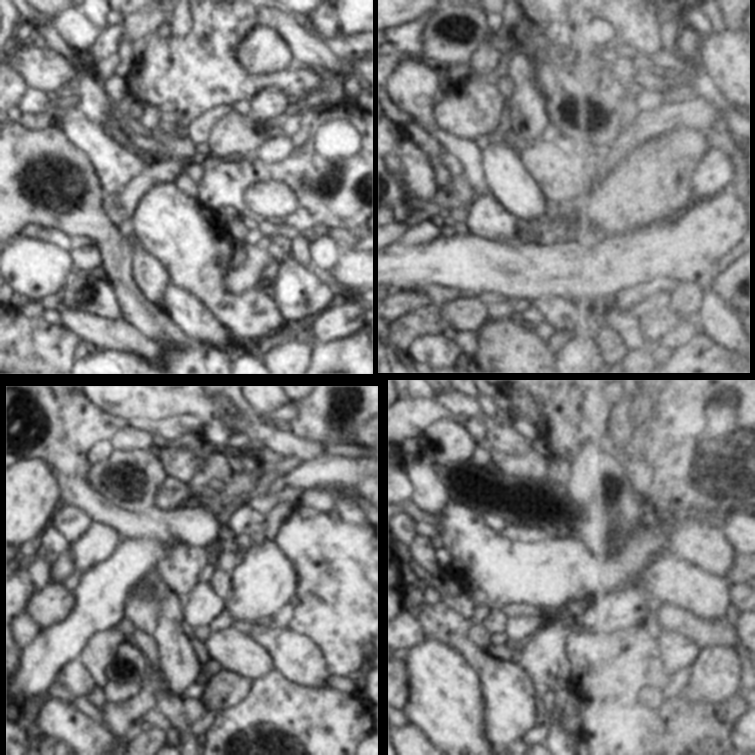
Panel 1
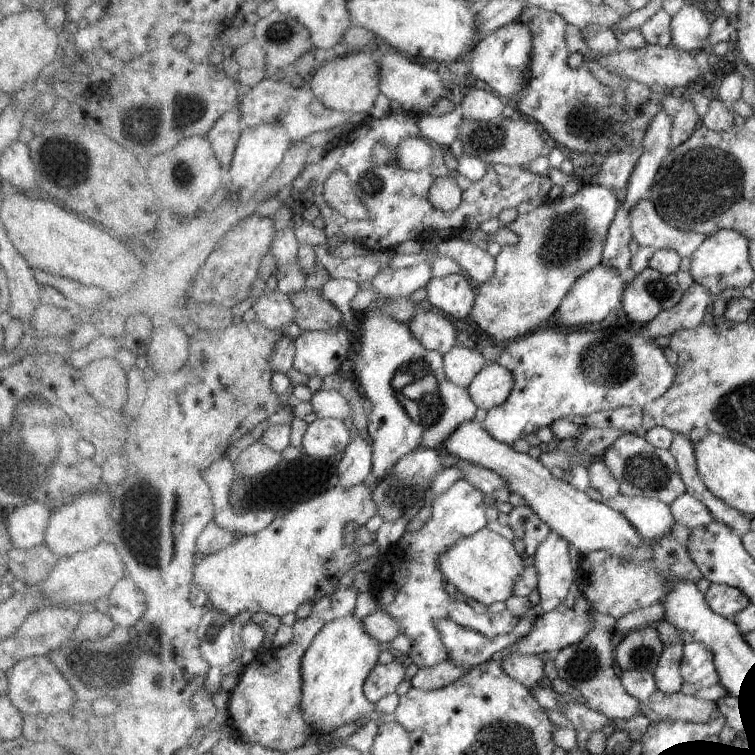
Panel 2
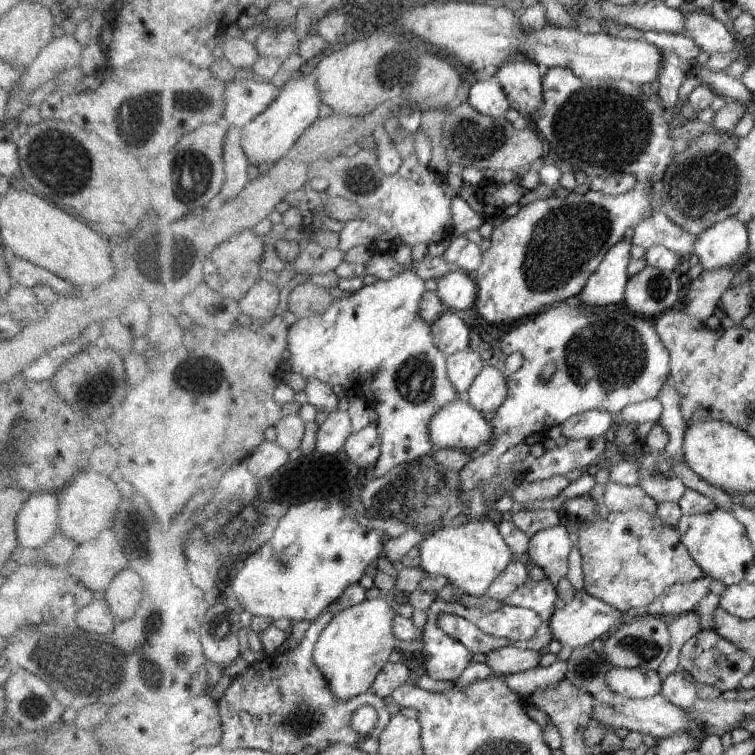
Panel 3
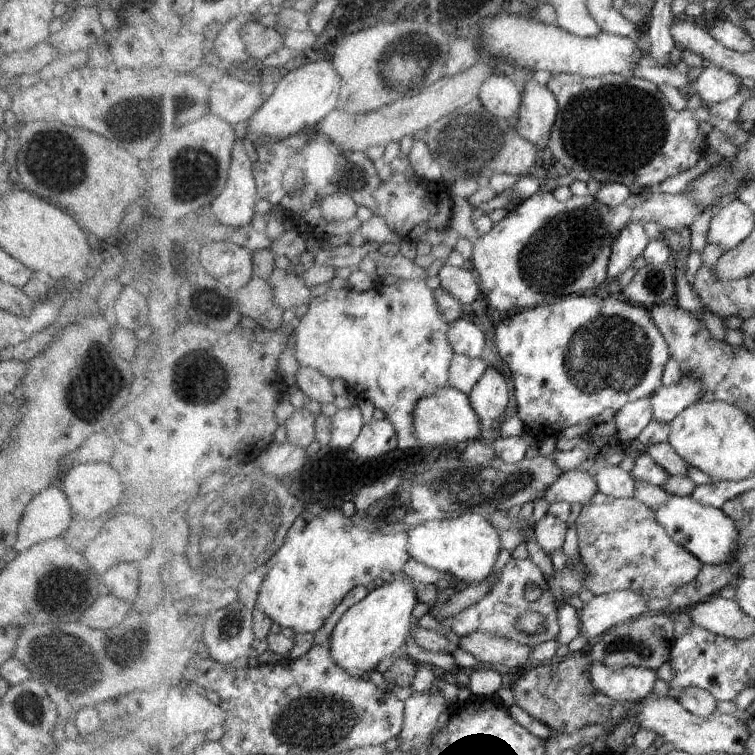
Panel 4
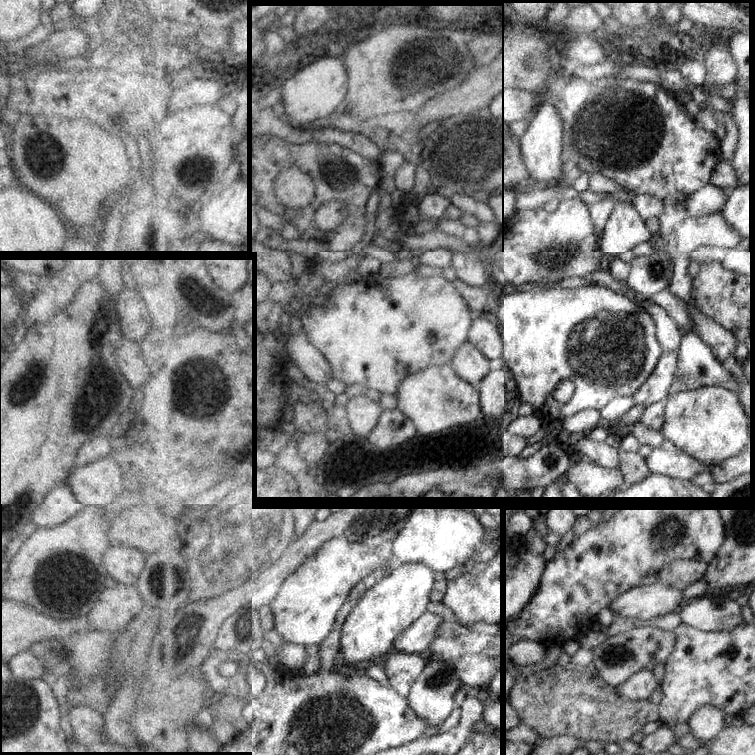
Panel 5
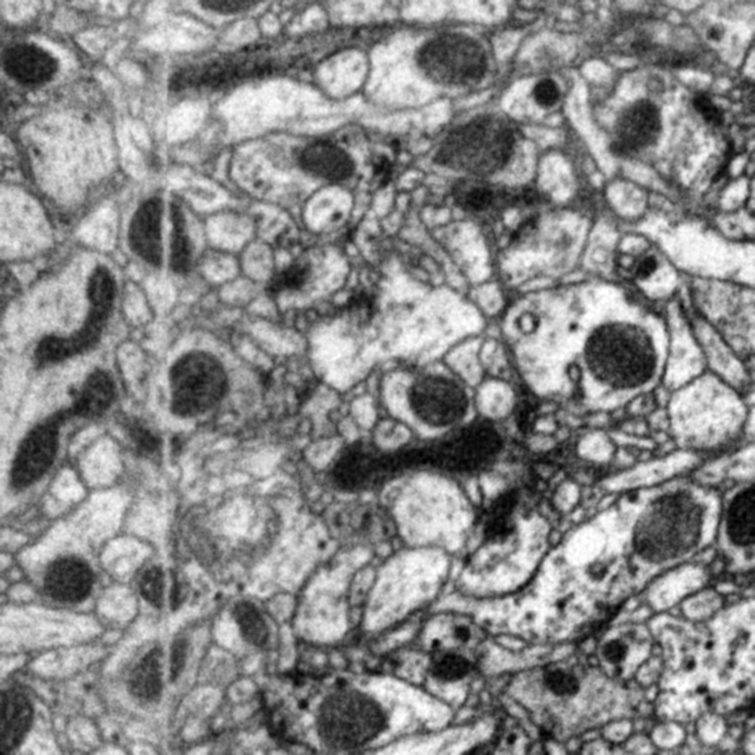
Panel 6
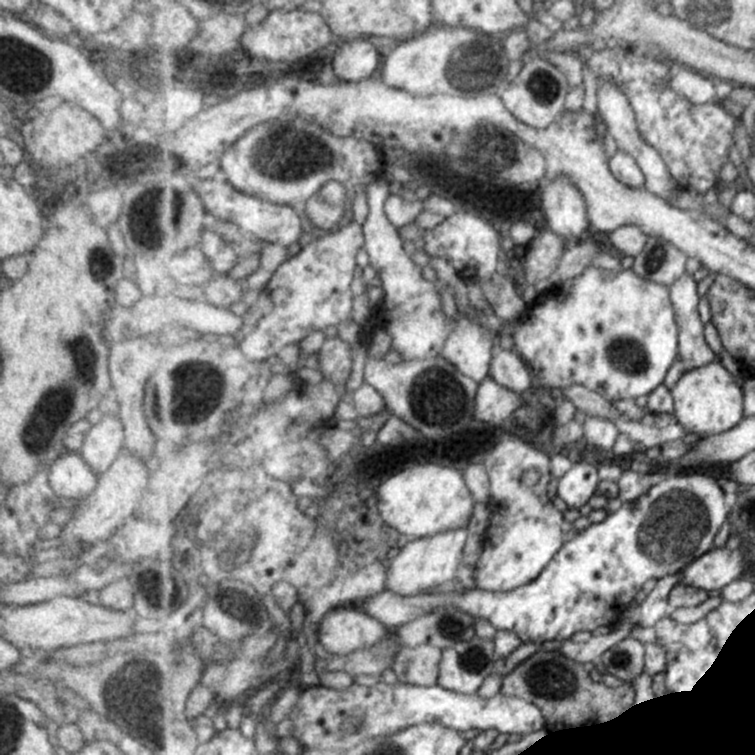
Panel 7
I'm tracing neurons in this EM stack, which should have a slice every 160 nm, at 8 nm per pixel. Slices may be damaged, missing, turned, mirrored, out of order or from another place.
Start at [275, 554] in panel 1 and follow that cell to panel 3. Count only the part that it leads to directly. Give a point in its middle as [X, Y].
[472, 556]

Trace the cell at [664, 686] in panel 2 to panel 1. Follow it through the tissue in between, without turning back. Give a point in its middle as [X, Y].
[99, 648]

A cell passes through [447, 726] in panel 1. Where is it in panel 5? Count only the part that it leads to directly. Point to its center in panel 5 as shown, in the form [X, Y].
[401, 597]

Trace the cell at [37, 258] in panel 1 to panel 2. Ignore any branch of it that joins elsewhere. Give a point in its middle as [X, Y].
[724, 262]

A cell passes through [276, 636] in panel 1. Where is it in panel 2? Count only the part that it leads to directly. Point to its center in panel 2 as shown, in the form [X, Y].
[468, 648]

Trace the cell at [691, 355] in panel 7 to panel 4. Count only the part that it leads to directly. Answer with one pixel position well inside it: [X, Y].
[637, 416]

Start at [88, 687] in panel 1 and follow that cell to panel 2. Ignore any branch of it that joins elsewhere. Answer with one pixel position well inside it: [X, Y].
[698, 667]

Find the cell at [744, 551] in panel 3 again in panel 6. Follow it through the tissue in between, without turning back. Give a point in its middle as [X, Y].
[649, 531]

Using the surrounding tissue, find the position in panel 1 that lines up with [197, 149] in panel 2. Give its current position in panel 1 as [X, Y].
[551, 144]

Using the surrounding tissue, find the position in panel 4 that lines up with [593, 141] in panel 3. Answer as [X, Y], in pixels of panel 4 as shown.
[593, 141]

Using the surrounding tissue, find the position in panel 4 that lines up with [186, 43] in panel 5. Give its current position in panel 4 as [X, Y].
[191, 44]

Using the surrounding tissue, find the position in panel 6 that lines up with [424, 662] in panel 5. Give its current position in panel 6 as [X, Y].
[428, 657]

